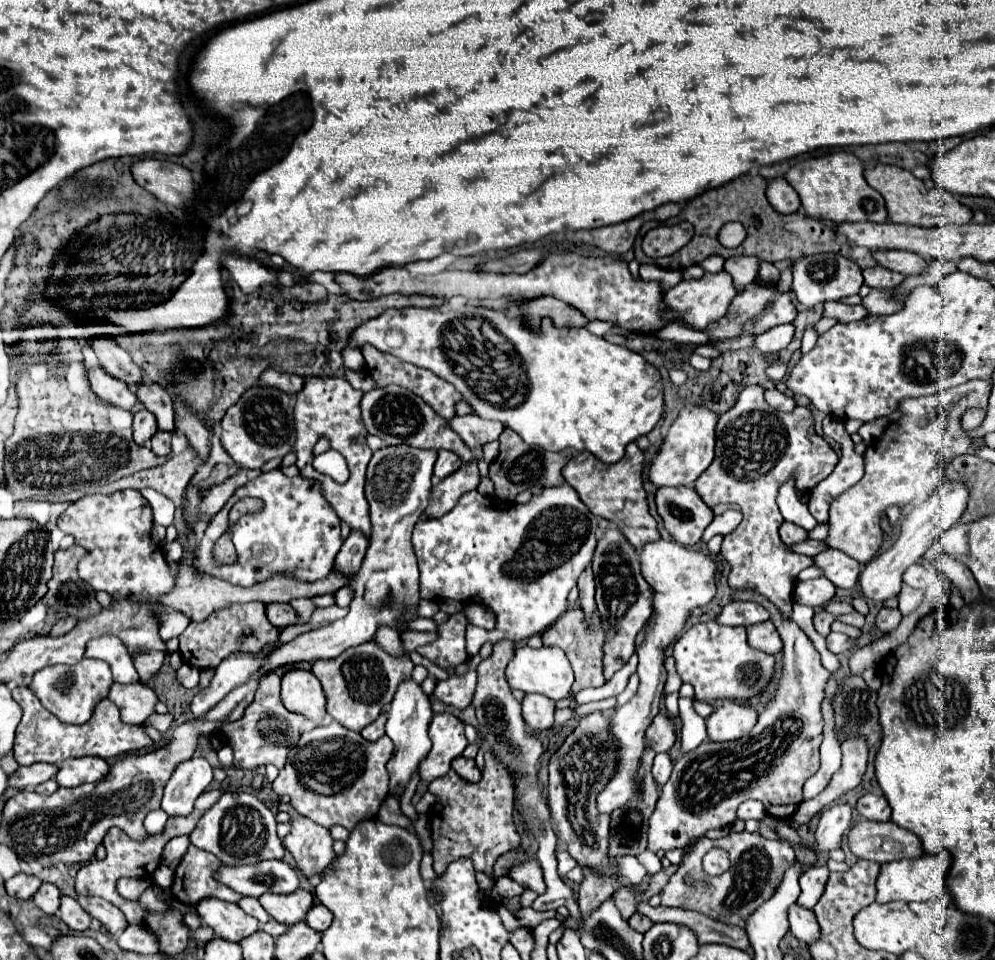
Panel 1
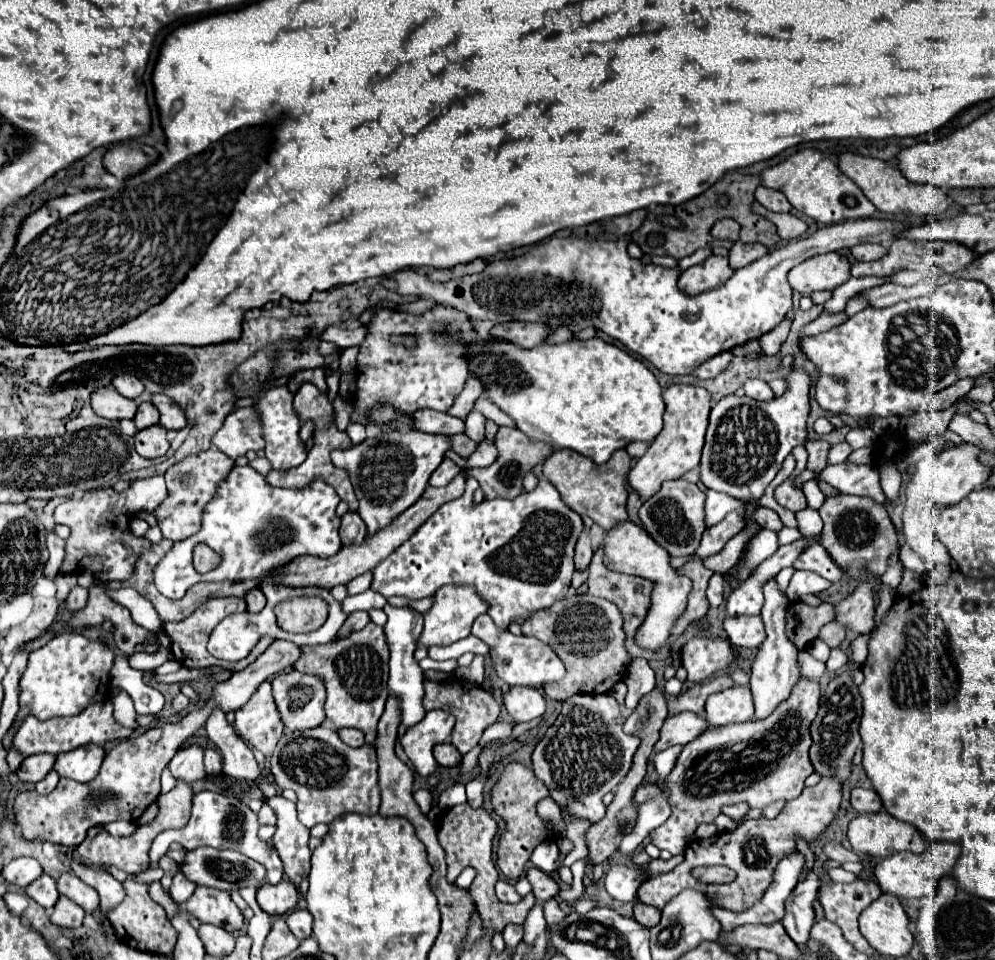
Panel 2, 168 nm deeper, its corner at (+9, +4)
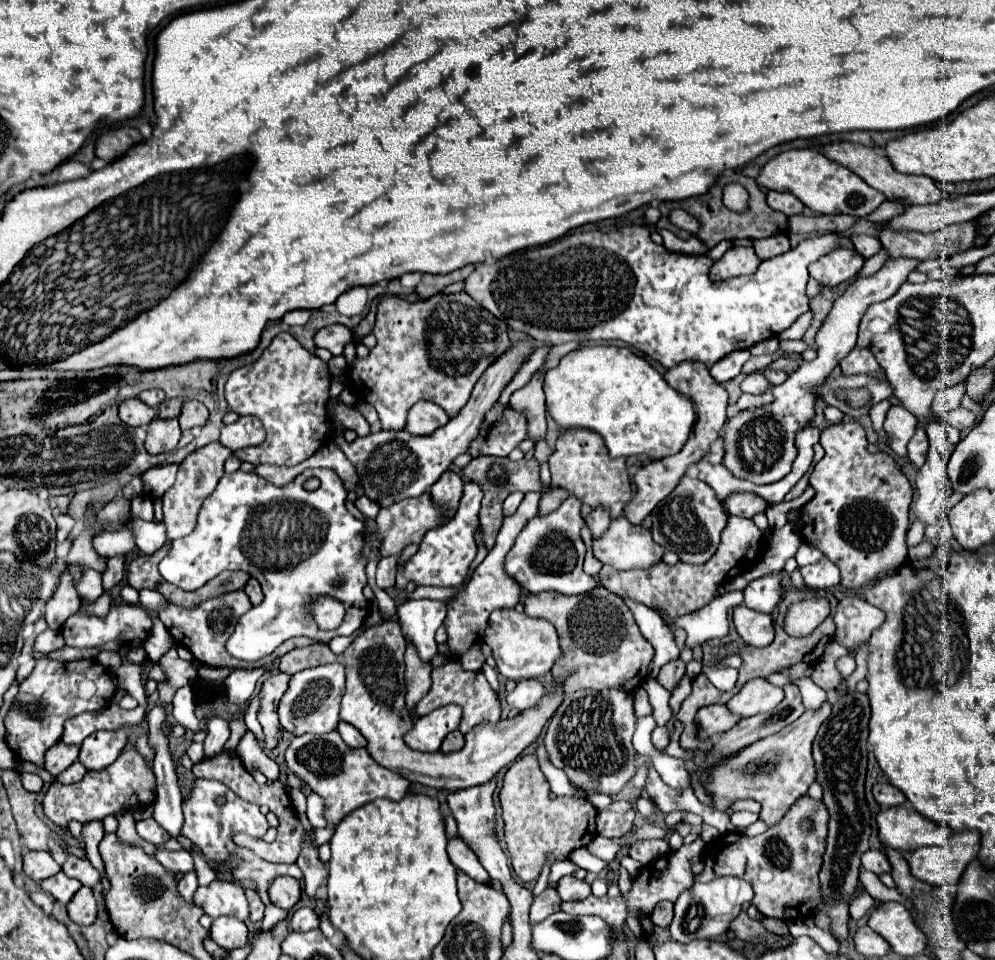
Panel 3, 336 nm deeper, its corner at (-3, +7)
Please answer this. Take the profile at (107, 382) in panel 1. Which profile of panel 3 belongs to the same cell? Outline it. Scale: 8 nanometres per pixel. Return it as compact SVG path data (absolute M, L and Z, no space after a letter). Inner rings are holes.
M128 398L128 400L122 400L122 404L118 406L118 416L124 424L130 424L130 426L146 426L154 420L154 408L150 408L148 404L142 404L142 400L138 398Z

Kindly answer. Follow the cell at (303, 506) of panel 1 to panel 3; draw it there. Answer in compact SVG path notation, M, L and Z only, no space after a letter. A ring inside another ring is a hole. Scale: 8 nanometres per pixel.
M330 468L306 470L282 488L266 482L256 472L236 470L232 474L224 474L216 490L202 504L194 532L172 542L170 552L160 562L160 574L170 584L184 590L198 590L200 586L204 586L208 580L212 580L216 574L224 570L244 570L260 582L264 590L264 602L260 606L254 606L248 614L244 614L238 620L236 630L226 642L226 650L242 660L260 660L272 654L284 640L292 636L306 636L328 644L338 632L318 630L312 618L304 614L304 604L316 598L318 594L328 594L344 602L346 616L342 622L342 636L352 636L370 614L368 608L370 604L362 594L362 588L366 586L366 574L364 574L366 560L362 560L360 556L362 522L350 516L346 508L347 494L342 480ZM308 478L318 478L320 488L312 492L306 490L304 482Z

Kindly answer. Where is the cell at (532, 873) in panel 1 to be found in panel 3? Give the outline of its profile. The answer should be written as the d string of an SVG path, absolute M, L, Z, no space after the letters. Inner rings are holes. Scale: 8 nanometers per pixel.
M562 876L556 890L562 900L582 900L590 896L590 884L584 880L576 880L574 876Z

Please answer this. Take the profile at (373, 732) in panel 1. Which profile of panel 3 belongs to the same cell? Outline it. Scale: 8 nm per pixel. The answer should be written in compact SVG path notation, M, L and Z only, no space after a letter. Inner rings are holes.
M340 722L340 724L338 724L338 732L340 732L342 740L344 740L346 744L350 744L352 748L364 748L364 746L368 744L366 738L364 738L352 724L348 724L348 722Z

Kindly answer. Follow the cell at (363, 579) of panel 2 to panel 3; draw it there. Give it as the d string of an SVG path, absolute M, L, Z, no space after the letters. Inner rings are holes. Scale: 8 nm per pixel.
M388 556L382 558L378 562L378 570L376 570L376 584L378 588L392 588L394 586L394 568L396 568L398 558L396 556Z

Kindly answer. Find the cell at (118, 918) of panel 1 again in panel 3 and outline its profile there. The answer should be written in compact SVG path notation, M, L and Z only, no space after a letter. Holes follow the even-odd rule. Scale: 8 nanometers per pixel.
M68 854L68 860L66 860L66 864L62 866L62 870L64 870L64 874L66 874L68 878L80 880L80 882L82 882L84 886L88 886L88 888L94 888L94 886L98 884L98 880L100 880L98 870L96 870L86 858L76 858L76 856L72 856L72 854Z

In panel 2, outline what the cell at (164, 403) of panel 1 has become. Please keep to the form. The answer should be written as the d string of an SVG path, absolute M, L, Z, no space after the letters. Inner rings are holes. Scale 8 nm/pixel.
M156 393L152 397L152 403L158 407L160 411L160 425L166 429L184 429L186 427L186 415L184 411L178 407L178 403L174 403L170 397Z

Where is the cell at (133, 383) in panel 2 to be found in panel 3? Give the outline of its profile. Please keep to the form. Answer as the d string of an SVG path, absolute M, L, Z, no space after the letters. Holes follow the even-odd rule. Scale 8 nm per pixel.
M144 390L144 392L140 392L138 394L138 398L144 402L144 404L148 404L148 406L152 406L152 408L156 408L166 396L164 396L164 392L162 390Z

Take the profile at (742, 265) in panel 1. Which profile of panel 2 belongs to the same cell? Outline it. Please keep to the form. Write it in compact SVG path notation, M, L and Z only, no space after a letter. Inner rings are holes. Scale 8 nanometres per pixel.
M736 241L734 247L730 249L730 265L734 269L740 269L740 267L746 267L752 261L764 257L766 253L768 253L768 249L762 243L750 243L750 245L746 245L746 243Z

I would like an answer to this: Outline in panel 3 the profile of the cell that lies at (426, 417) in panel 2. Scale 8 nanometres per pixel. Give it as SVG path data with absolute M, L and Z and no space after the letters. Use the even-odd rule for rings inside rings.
M418 402L408 412L406 430L416 436L426 436L426 434L432 434L436 428L444 426L448 420L450 420L450 416L438 404Z

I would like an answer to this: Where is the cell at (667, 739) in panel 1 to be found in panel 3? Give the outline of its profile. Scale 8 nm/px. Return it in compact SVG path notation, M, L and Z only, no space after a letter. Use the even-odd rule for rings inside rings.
M714 704L714 706L704 706L696 712L696 728L698 736L702 740L710 740L716 734L728 732L732 726L736 726L740 716L734 716L724 704Z

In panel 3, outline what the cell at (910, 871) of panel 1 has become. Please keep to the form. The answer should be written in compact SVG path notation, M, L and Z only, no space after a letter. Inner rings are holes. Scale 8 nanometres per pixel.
M956 832L944 846L926 846L914 850L908 858L910 874L926 884L938 888L952 888L958 884L966 864L976 858L978 848L978 832Z

